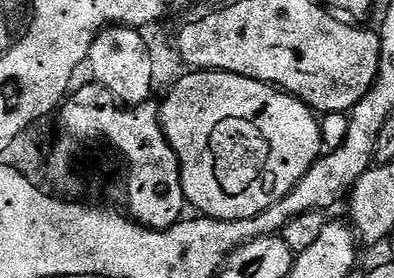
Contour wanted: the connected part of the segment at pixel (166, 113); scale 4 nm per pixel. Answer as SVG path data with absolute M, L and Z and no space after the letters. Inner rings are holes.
M192 71L187 74L168 93L168 98L160 105L160 126L164 128L166 139L170 147L178 155L180 160L180 174L182 175L182 187L184 199L193 210L199 211L205 217L213 217L219 221L237 221L238 219L250 219L262 211L266 211L278 199L282 199L292 188L299 183L302 175L310 171L313 163L322 155L320 136L320 124L317 114L304 101L299 101L290 93L281 91L277 86L263 81L255 81L249 77L239 77L233 73L217 73L215 71Z

